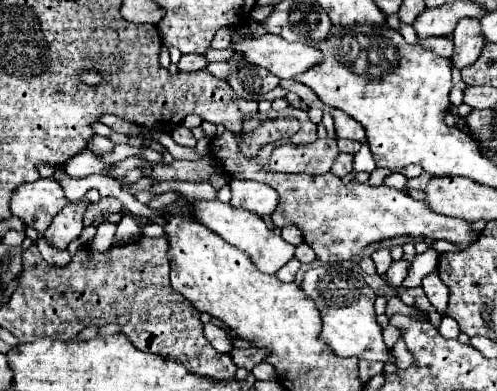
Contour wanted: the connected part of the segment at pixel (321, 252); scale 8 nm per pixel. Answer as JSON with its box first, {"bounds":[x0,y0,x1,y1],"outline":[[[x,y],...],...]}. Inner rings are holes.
{"bounds":[211,130,477,262],"outline":[[[225,130],[221,136],[211,140],[211,156],[223,168],[225,174],[233,180],[257,180],[265,182],[279,192],[279,204],[271,214],[271,220],[277,228],[289,224],[297,226],[303,232],[303,242],[309,244],[321,262],[341,262],[357,256],[365,246],[381,242],[395,236],[421,236],[433,240],[447,240],[459,246],[469,246],[477,240],[477,234],[471,232],[471,224],[459,218],[447,218],[435,214],[425,202],[413,200],[407,192],[399,192],[385,184],[369,186],[351,182],[345,184],[341,178],[328,172],[324,175],[291,174],[272,172],[265,168],[275,144],[265,146],[261,158],[247,160],[235,142],[235,134]]]}

